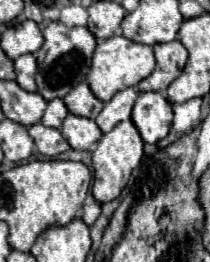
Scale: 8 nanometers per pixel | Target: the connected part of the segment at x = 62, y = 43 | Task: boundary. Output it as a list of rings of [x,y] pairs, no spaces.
[[[50,22],[44,28],[44,44],[36,52],[38,60],[36,86],[42,98],[44,100],[64,98],[76,84],[84,82],[90,70],[94,48],[96,48],[96,38],[92,36],[92,32],[88,32],[88,28],[68,28],[62,22]]]

